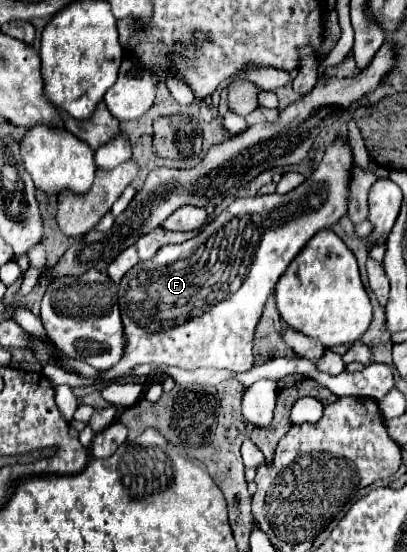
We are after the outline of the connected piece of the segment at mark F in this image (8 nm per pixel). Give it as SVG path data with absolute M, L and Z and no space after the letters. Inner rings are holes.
M336 139L318 165L318 169L296 189L286 195L256 195L248 199L236 199L230 203L210 225L206 225L196 237L180 243L180 245L164 245L154 259L140 261L136 267L122 277L118 287L118 303L122 311L122 323L128 339L126 353L122 361L104 373L100 381L84 379L76 373L68 373L60 367L48 365L44 367L44 377L56 385L70 387L86 387L96 383L106 383L116 377L126 375L134 365L156 363L170 365L180 369L198 369L198 367L214 367L228 369L234 373L242 373L252 369L252 337L254 329L260 321L266 299L274 293L274 287L290 261L300 253L300 249L310 241L310 237L322 229L334 225L340 217L346 215L346 193L350 183L350 167L352 167L352 149L346 139Z

